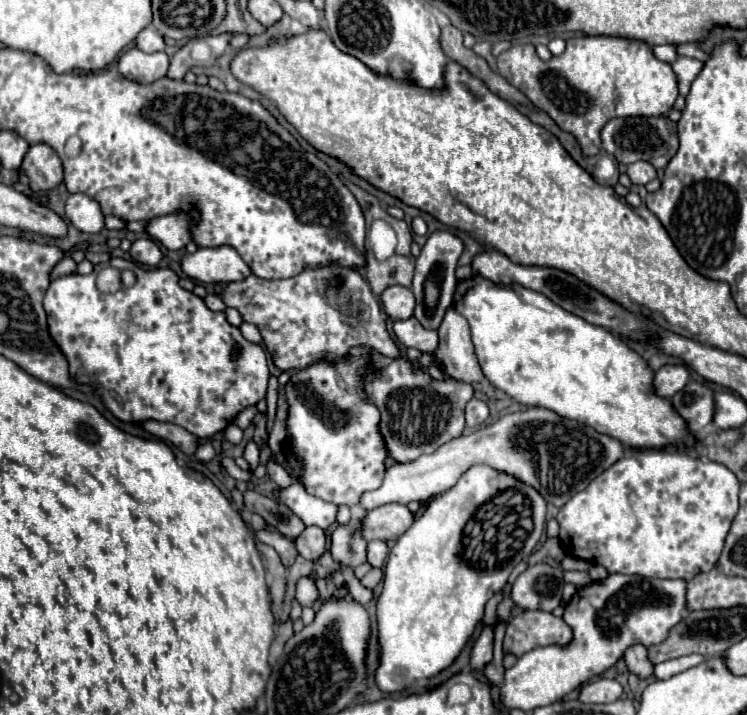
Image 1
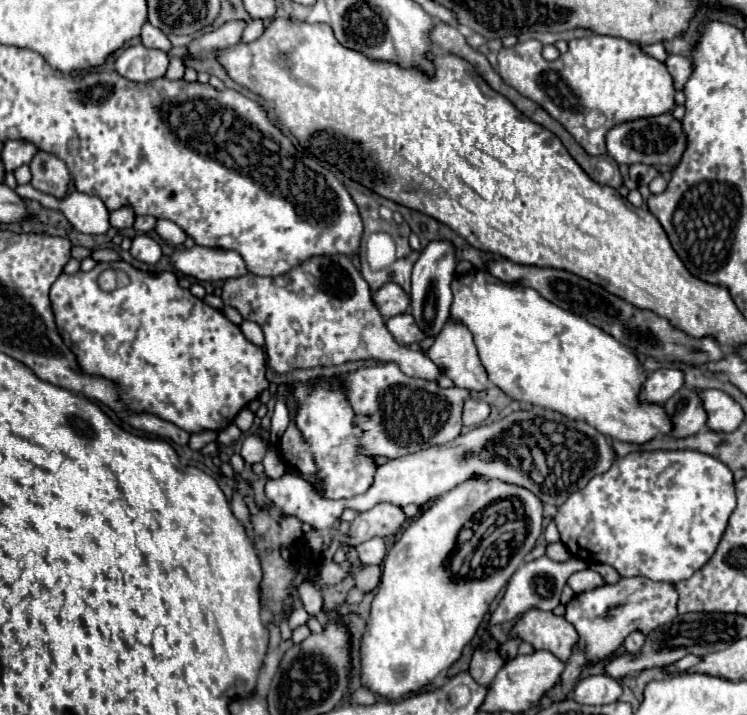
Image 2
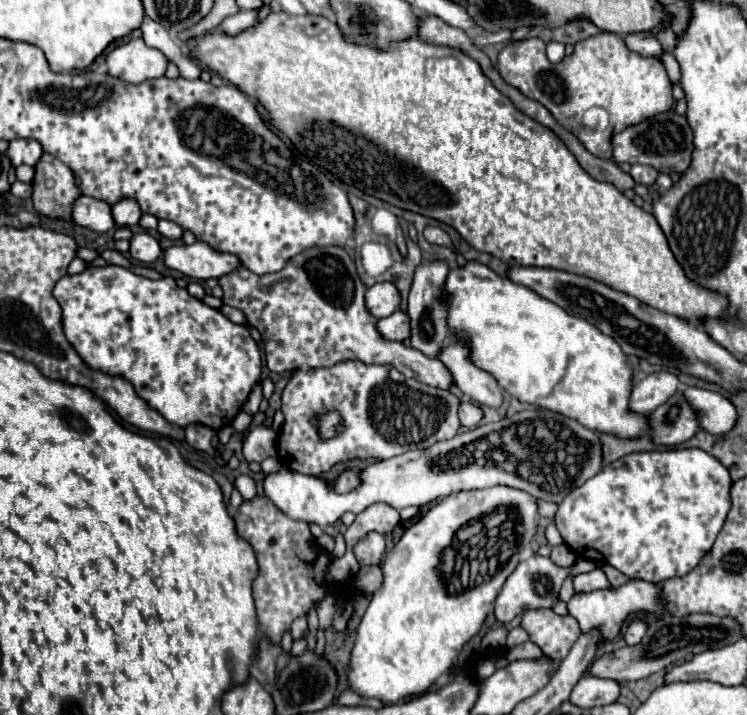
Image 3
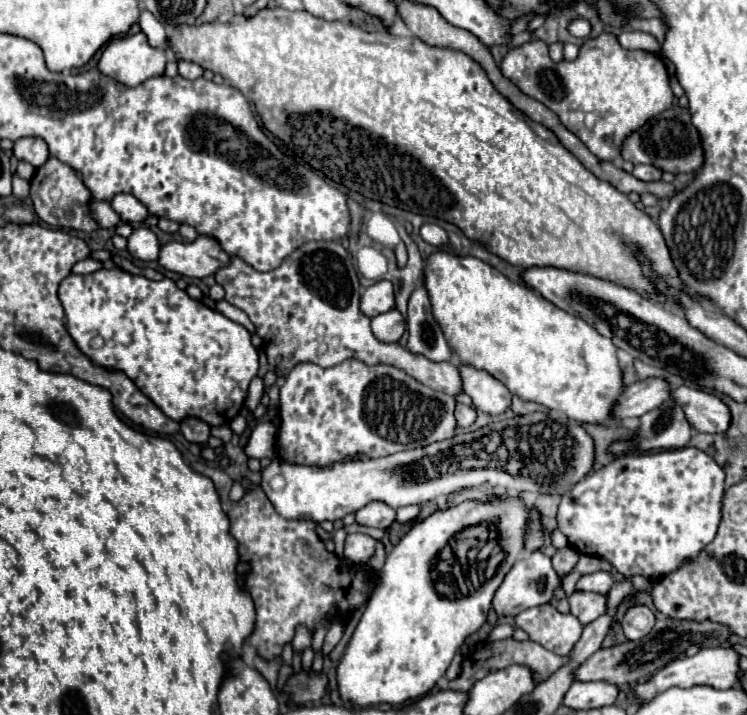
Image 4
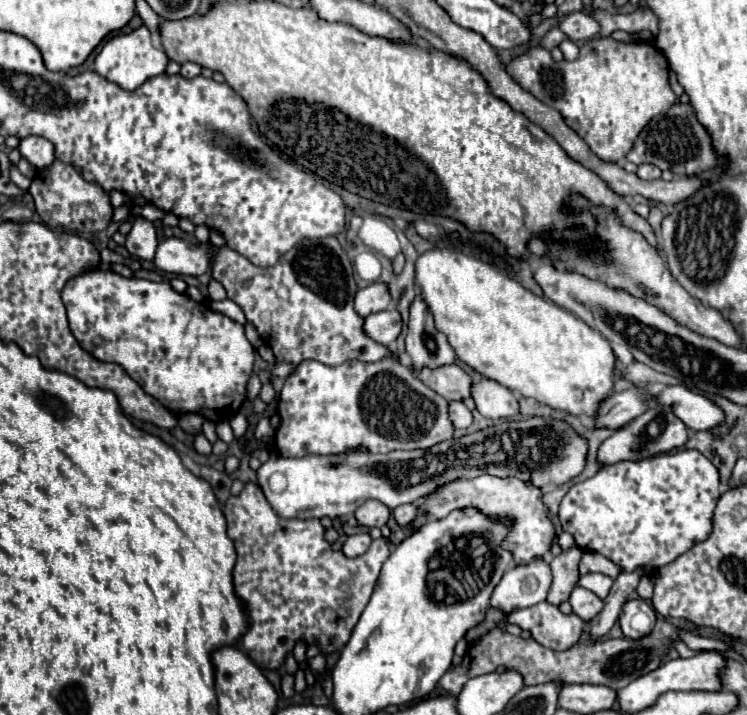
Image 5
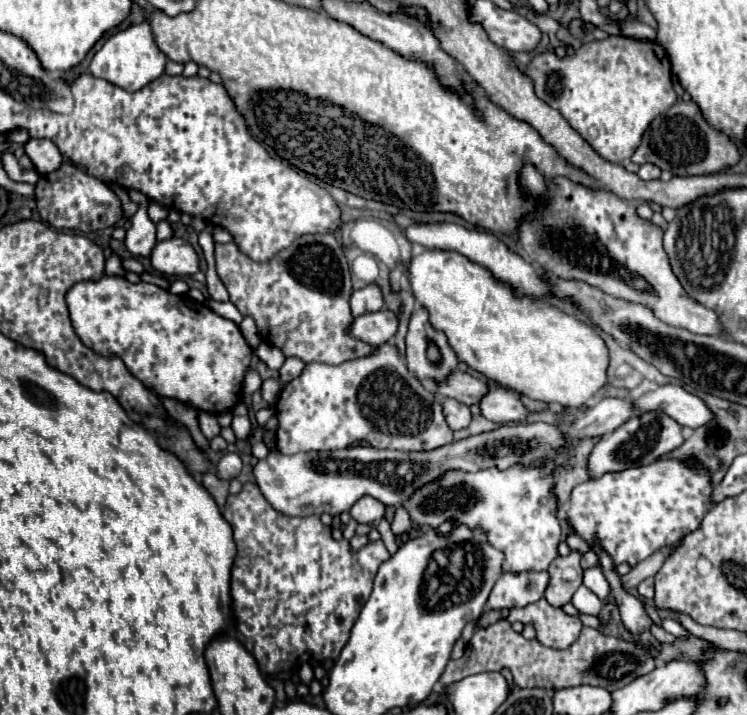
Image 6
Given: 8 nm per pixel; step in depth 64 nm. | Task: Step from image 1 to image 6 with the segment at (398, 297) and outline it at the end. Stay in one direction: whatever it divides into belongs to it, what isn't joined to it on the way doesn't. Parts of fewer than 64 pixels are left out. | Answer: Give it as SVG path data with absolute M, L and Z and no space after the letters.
M368 284L360 290L354 290L350 296L352 316L360 316L364 312L378 312L378 310L382 310L382 306L384 306L382 292L376 284Z

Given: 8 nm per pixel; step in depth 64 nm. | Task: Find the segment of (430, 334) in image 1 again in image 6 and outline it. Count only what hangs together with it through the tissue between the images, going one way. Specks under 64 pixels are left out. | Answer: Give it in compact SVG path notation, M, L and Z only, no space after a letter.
M378 310L354 318L348 328L348 334L370 346L380 346L396 334L396 328L398 328L396 314L390 310Z

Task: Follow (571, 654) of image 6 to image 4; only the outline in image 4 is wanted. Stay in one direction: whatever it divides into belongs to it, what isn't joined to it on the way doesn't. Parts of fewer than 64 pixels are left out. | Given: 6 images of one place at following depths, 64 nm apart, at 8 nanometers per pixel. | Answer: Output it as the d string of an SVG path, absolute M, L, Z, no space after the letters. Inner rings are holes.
M656 612L656 624L650 630L650 634L646 634L644 638L640 638L636 642L622 642L622 644L616 644L610 648L596 650L584 664L580 664L574 670L574 680L580 680L580 682L602 680L602 682L616 684L618 688L622 688L626 684L638 682L640 678L654 674L656 670L666 666L670 660L684 654L692 642L700 644L702 648L718 648L722 642L728 642L728 638L730 638L730 630L718 622L674 620L674 618L668 618L660 612ZM506 638L506 640L496 640L496 642L486 642L476 654L474 654L474 660L468 660L462 668L462 672L448 682L448 688L450 690L462 690L466 692L476 680L484 678L490 670L502 670L506 666L512 666L512 664L522 664L522 666L528 666L530 672L532 672L532 678L536 682L544 682L548 680L558 668L562 668L564 664L568 664L568 656L558 656L554 652L548 652L546 648L542 648L540 644L532 642L532 640L526 640L526 642L518 642L514 638Z

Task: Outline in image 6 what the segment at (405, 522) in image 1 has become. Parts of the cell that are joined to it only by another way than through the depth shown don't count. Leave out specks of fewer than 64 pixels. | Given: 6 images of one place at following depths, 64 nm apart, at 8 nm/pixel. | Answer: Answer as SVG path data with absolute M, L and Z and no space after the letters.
M362 496L348 512L360 524L378 524L384 516L384 504L372 496Z

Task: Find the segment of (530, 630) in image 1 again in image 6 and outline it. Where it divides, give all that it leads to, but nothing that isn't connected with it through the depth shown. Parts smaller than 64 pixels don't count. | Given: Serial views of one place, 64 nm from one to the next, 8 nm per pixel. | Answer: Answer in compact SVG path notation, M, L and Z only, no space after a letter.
M540 598L538 602L526 604L522 608L512 608L508 614L508 620L534 624L538 642L558 650L574 644L582 630L582 622L578 618L564 614L562 608L550 606L544 598Z

